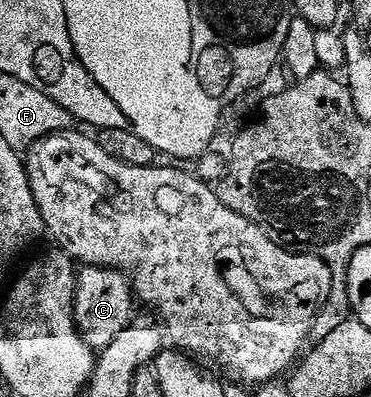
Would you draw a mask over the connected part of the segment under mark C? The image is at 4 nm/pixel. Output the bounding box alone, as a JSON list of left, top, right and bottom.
[76,265,137,351]

